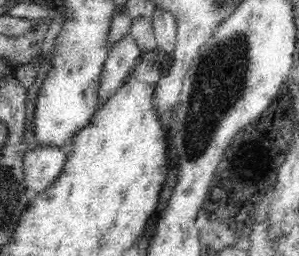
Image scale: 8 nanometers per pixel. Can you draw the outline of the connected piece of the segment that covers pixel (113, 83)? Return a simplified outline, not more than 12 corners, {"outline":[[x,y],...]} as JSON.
{"outline":[[130,34],[109,50],[98,109],[124,84],[141,52]]}

